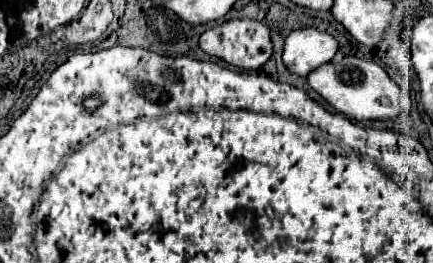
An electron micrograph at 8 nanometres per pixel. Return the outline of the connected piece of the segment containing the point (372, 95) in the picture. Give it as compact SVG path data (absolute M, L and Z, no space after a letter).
M358 57L332 61L330 65L324 65L322 69L310 73L308 83L338 113L348 115L356 121L392 121L404 113L400 105L400 87L388 77L388 73L380 65L372 61L364 61Z

